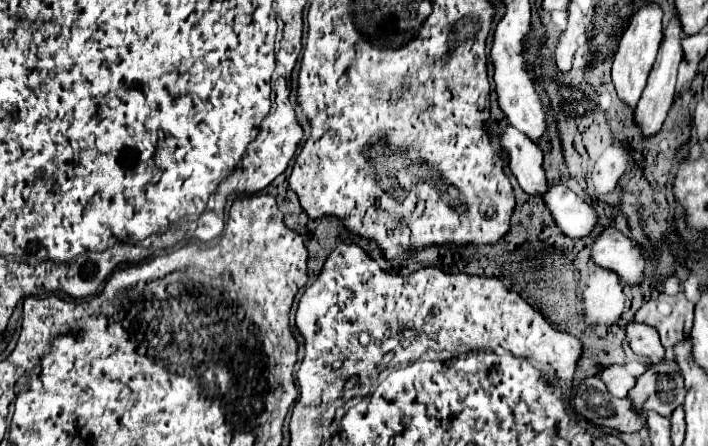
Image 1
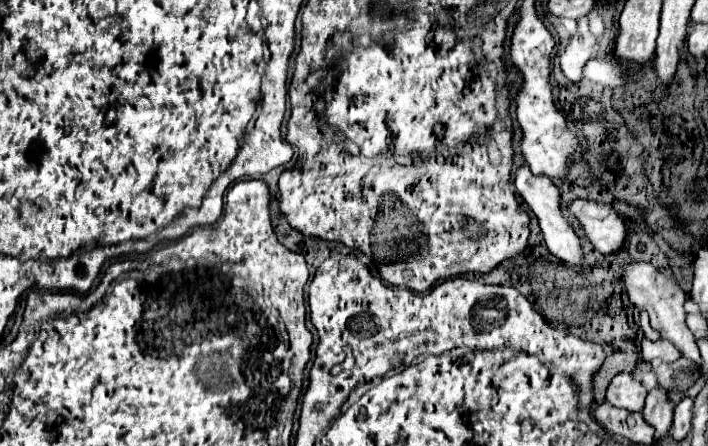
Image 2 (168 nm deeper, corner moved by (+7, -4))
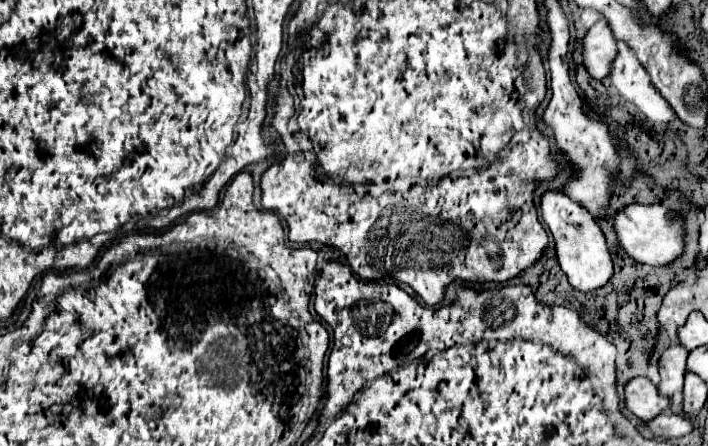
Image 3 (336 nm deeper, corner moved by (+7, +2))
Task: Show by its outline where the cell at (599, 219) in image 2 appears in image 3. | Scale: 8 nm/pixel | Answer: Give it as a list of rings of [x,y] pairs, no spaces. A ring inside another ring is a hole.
[[[628,204],[622,210],[618,210],[612,220],[620,248],[636,262],[644,262],[650,266],[664,266],[674,262],[684,250],[684,240],[682,240],[684,228],[680,220],[674,216],[672,210],[660,204],[652,204],[652,206]]]

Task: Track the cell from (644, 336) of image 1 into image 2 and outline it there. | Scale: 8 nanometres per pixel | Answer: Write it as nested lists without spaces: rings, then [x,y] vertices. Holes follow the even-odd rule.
[[[644,338],[642,344],[642,358],[646,362],[652,362],[652,364],[658,364],[658,362],[674,362],[680,358],[680,350],[676,350],[676,346],[672,346],[672,342],[660,338],[656,342]]]

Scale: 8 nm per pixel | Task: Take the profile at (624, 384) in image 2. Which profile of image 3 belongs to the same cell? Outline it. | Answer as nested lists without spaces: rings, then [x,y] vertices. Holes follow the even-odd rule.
[[[638,376],[626,382],[624,404],[636,418],[648,420],[652,416],[658,416],[670,404],[670,400],[660,396],[656,392],[656,386],[648,378]]]

